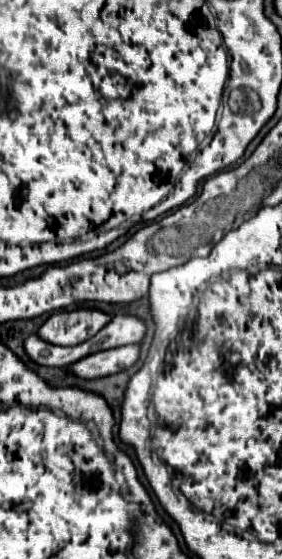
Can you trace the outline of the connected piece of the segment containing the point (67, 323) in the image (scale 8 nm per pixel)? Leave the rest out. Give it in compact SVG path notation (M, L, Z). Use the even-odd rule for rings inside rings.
M99 310L55 312L37 330L37 336L55 346L77 346L95 336L109 320L111 316Z

